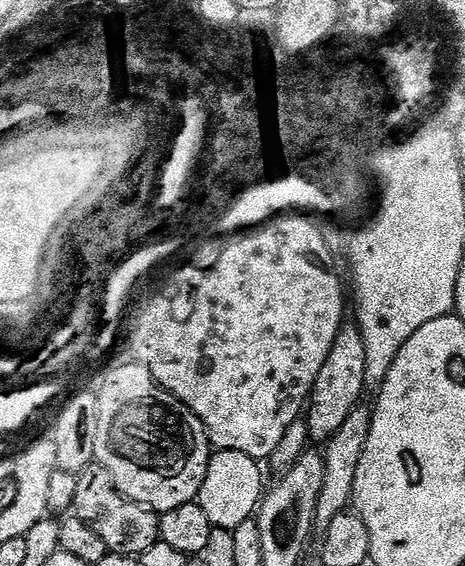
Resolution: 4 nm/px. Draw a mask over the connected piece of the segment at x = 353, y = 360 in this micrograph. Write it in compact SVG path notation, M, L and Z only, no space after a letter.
M345 322L340 325L338 338L334 338L334 350L330 350L330 358L326 358L326 366L318 373L318 382L312 387L312 395L306 405L306 419L308 434L313 441L327 442L346 422L346 417L361 403L360 395L366 392L364 379L366 378L366 342L362 342L362 334L355 323Z

